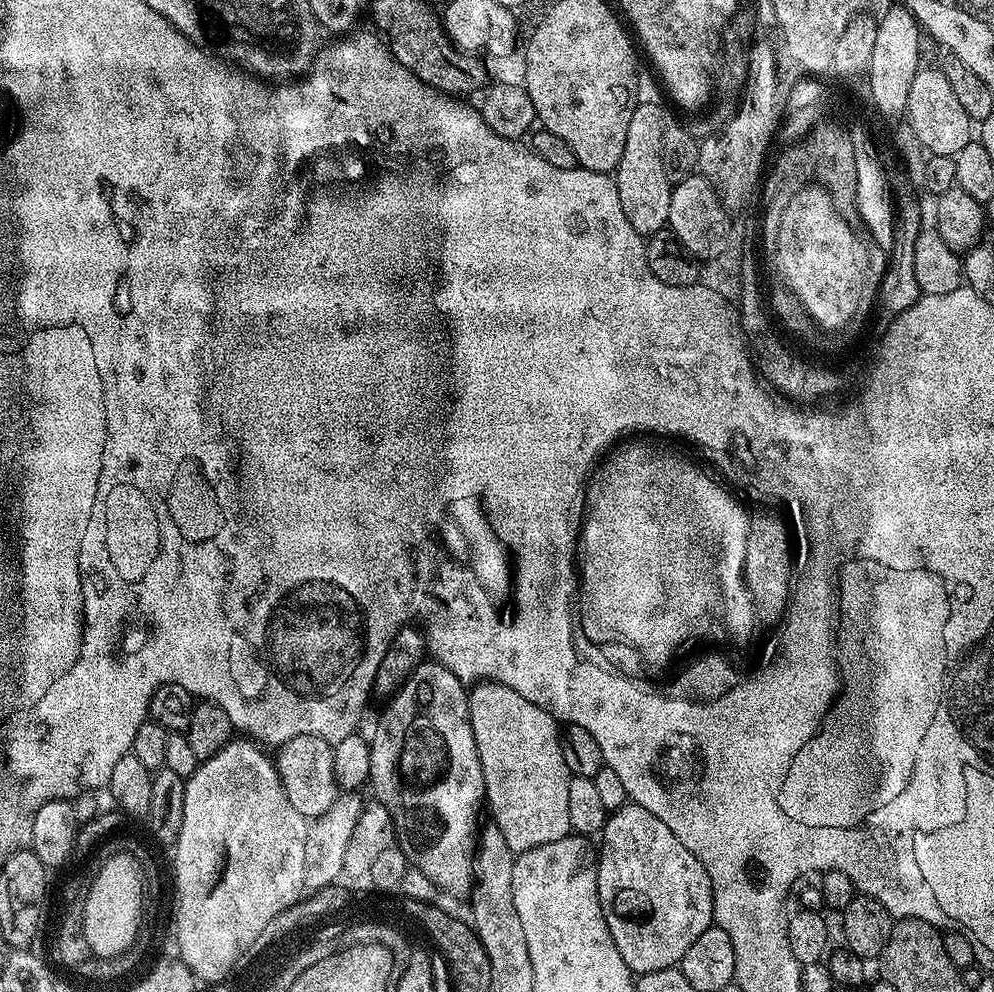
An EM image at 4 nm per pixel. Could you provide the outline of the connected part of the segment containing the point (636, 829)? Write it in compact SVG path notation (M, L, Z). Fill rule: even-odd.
M631 802L622 805L619 810L607 817L599 840L598 859L596 861L598 898L602 906L602 914L606 918L606 926L610 926L610 934L614 938L614 946L618 946L618 954L622 954L622 962L626 962L626 966L633 974L677 967L680 959L686 954L686 950L690 950L694 938L698 938L698 934L702 934L702 930L711 928L714 924L712 918L712 887L702 862L698 862L698 858L694 858L694 854L690 854L690 850L686 850L686 846L682 846L682 842L678 842L678 838L674 838L674 834L670 831L670 826L666 826L666 822L661 822L659 818L654 818L654 814L650 814L650 810L646 810L642 806Z

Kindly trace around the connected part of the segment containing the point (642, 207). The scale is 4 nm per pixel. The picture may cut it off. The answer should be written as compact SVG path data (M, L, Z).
M637 103L634 114L630 114L630 127L626 130L626 150L622 150L622 162L618 162L614 173L622 214L626 214L626 222L630 222L630 226L645 238L665 231L670 214L670 194L674 185L666 178L666 170L662 170L665 123L662 105Z

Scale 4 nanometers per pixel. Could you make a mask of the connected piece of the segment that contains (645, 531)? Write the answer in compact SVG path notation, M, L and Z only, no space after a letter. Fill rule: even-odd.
M623 444L613 447L597 463L586 484L586 511L578 537L578 593L580 592L578 624L588 624L588 632L592 632L596 640L608 640L608 636L620 636L620 640L628 640L628 644L636 644L636 648L640 648L639 659L645 665L652 666L663 663L665 656L672 656L672 648L676 648L676 644L680 644L684 636L704 636L704 632L716 632L716 636L724 636L726 626L718 624L718 620L724 620L724 610L718 608L726 608L722 606L724 598L742 598L742 596L726 596L726 594L744 592L736 588L741 588L740 559L746 558L750 519L748 520L747 510L710 473L703 472L694 461L687 460L682 453L675 452L672 448L663 448L660 444ZM694 580L700 580L700 600L694 593Z

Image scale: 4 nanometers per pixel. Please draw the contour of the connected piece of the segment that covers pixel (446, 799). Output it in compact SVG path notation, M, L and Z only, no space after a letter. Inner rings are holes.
M421 662L416 665L416 669L413 670L413 672L410 674L410 678L408 681L406 681L401 688L396 691L396 695L391 697L387 701L388 709L385 710L384 713L380 716L380 721L376 724L376 733L373 734L373 736L370 736L370 774L368 775L368 784L370 785L370 789L372 788L372 792L375 797L375 799L380 803L382 806L386 806L386 810L390 814L390 818L392 819L395 831L398 833L398 844L399 847L404 849L405 854L408 856L408 863L413 868L417 868L418 870L422 870L422 874L426 874L426 878L430 878L430 882L434 882L437 886L437 888L440 889L441 893L447 894L448 892L452 896L464 896L467 897L469 893L472 892L474 888L474 869L476 866L476 853L478 851L478 836L476 831L472 833L472 831L477 828L478 825L481 823L480 820L480 808L482 812L482 805L485 803L486 797L484 794L484 775L482 774L482 766L480 765L480 759L478 758L478 746L474 742L474 730L472 729L472 719L470 718L470 714L468 713L468 698L469 698L470 692L469 689L461 683L459 679L457 679L456 676L450 674L448 670L441 667L440 664L435 662Z

